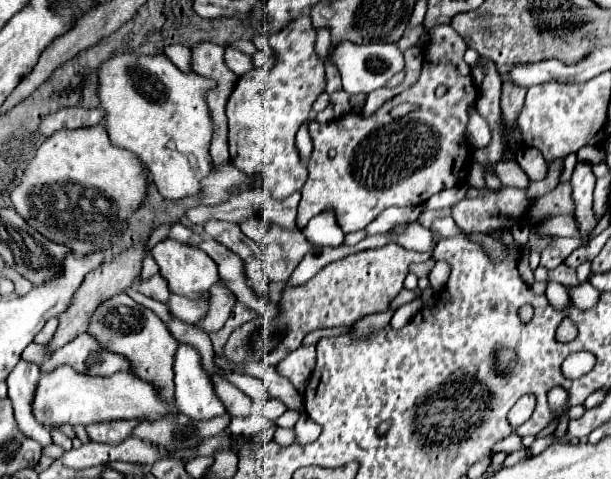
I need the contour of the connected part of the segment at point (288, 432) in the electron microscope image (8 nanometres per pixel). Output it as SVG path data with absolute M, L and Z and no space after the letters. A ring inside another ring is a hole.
M278 427L276 431L274 431L274 441L280 445L280 447L288 447L288 445L294 445L296 441L296 433L294 433L294 429L282 429L282 427Z

